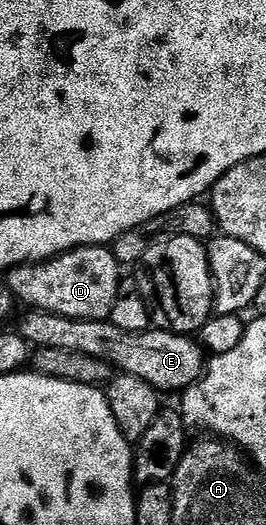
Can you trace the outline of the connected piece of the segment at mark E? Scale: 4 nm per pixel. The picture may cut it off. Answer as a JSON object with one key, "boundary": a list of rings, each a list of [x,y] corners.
{"boundary":[[[30,310],[22,319],[17,319],[16,332],[31,347],[65,348],[68,352],[80,352],[84,356],[96,356],[104,360],[115,371],[131,374],[159,392],[188,389],[193,382],[202,377],[207,365],[208,354],[193,337],[184,334],[173,334],[170,330],[151,328],[144,334],[129,334],[116,328],[109,320],[72,320],[68,316],[56,316],[43,310]]]}

